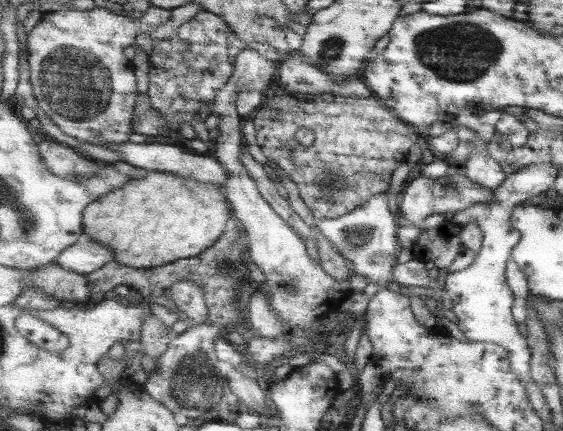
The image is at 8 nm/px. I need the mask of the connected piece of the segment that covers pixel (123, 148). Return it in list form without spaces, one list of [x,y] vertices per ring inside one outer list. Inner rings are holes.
[[[125,143],[107,146],[109,149],[117,151],[123,158],[124,162],[131,164],[133,167],[146,168],[149,171],[159,171],[164,173],[175,173],[176,175],[192,178],[199,182],[213,183],[225,186],[228,179],[228,170],[221,164],[217,157],[210,153],[199,154],[186,152],[185,149],[172,144],[160,143]]]

